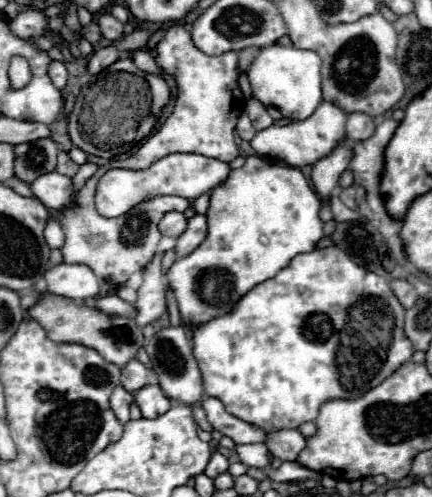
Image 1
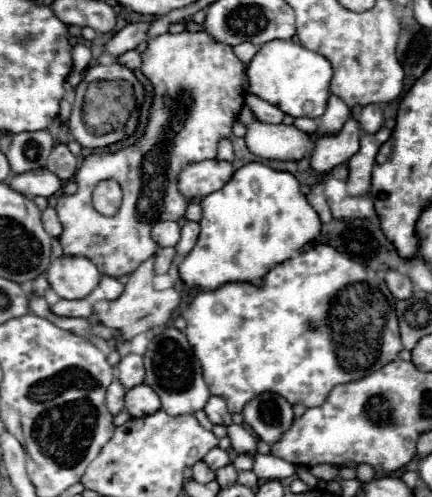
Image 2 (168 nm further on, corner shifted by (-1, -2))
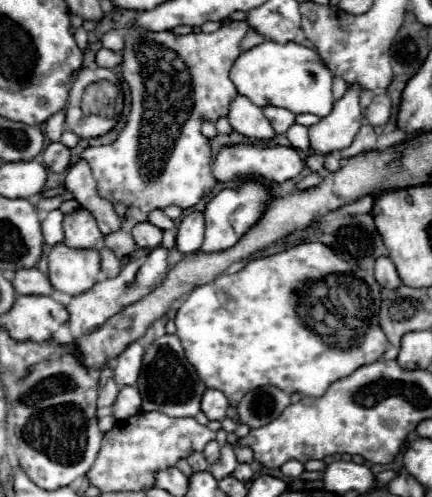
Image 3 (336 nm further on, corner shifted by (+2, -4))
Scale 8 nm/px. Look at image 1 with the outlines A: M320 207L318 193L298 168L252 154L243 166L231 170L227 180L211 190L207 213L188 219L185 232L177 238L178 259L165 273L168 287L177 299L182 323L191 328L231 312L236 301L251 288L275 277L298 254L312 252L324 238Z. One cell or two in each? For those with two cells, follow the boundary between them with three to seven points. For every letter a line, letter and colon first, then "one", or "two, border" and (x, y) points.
A: two, border (205, 215), (206, 231), (203, 239), (188, 254), (178, 258)

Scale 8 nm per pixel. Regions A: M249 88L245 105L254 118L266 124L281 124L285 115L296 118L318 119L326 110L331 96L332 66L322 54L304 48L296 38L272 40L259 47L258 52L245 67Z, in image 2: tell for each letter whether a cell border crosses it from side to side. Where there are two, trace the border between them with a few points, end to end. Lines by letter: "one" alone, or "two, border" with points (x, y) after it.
A: two, border (247, 93), (253, 93), (257, 97), (272, 103), (284, 115)

